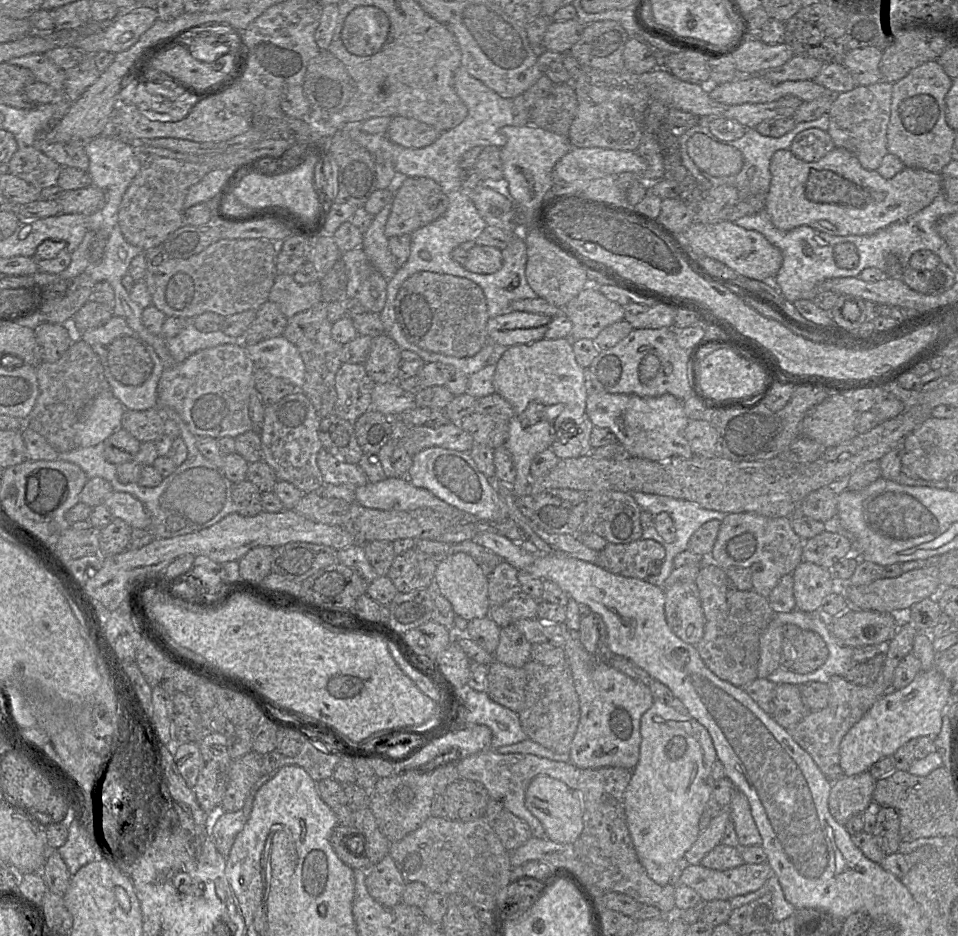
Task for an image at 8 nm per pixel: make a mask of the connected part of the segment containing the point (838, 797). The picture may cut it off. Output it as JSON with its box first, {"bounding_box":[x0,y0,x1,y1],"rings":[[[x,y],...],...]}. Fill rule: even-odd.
{"bounding_box":[828,771,876,826],"rings":[[[870,771],[834,780],[828,799],[833,818],[845,826],[853,816],[862,814],[873,801],[876,782]]]}

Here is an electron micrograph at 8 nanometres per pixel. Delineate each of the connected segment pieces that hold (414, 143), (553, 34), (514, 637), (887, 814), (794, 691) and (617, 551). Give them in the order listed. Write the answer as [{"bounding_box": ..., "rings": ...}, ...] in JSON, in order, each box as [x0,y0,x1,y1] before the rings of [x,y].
[{"bounding_box":[386,116,440,148],"rings":[[[403,116],[393,117],[386,132],[392,142],[406,148],[426,147],[435,142],[440,134],[432,126]]]},{"bounding_box":[542,19,584,53],"rings":[[[578,19],[550,22],[542,44],[548,51],[568,53],[580,39],[584,26]]]},{"bounding_box":[494,626,531,668],"rings":[[[514,626],[500,629],[499,644],[494,653],[494,660],[507,666],[523,668],[530,660],[531,643]]]},{"bounding_box":[872,807,901,855],"rings":[[[881,807],[872,835],[886,855],[899,852],[901,842],[899,825],[899,815],[896,810],[892,807]]]},{"bounding_box":[772,684,809,729],"rings":[[[778,684],[774,697],[772,718],[785,729],[799,723],[809,709],[805,705],[800,686],[794,684]]]},{"bounding_box":[596,540,666,580],"rings":[[[654,540],[610,544],[598,552],[596,565],[617,575],[646,580],[657,575],[666,556],[664,547]]]}]

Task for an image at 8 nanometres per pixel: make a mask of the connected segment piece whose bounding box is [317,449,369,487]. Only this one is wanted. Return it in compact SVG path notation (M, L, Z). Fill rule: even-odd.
M321 449L317 464L325 484L364 486L369 483L358 464L349 464Z

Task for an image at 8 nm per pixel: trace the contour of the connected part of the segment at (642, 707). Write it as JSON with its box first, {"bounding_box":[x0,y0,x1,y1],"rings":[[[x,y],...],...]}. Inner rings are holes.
{"bounding_box":[563,599,655,770],"rings":[[[569,599],[566,605],[567,640],[563,647],[566,661],[571,669],[574,687],[579,698],[580,719],[569,751],[569,761],[579,768],[620,767],[633,770],[639,760],[641,734],[640,720],[652,706],[655,698],[649,686],[632,679],[613,668],[606,659],[588,653],[583,647],[578,629],[580,625],[579,604]]]}

